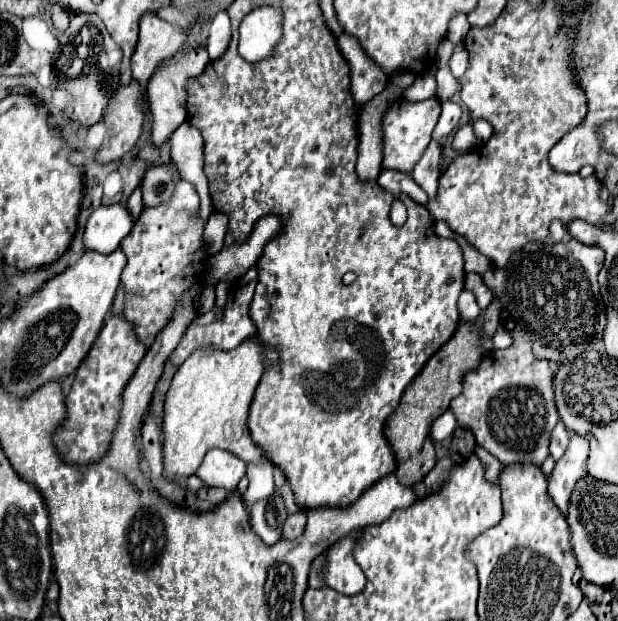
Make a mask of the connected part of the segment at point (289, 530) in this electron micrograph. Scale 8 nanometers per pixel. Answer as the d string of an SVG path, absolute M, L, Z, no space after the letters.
M297 511L293 515L287 517L285 521L285 527L283 527L283 539L295 539L299 537L303 531L305 531L305 523L307 523L307 513L305 511Z

